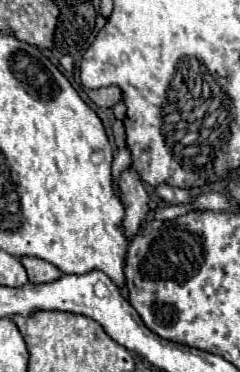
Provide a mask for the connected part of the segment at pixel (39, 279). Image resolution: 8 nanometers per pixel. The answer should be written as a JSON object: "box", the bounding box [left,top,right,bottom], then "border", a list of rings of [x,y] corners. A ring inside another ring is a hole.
{"box":[20,256,62,284],"border":[[[22,256],[20,262],[22,262],[22,266],[26,268],[30,282],[36,282],[36,284],[54,282],[54,280],[58,280],[58,278],[62,276],[62,272],[60,272],[54,264],[46,262],[46,260],[32,258],[32,256]]]}

